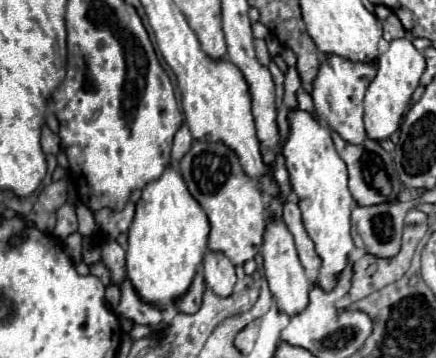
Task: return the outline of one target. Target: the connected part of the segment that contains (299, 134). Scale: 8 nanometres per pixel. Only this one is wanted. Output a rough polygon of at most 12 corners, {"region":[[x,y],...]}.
{"region":[[288,111],[282,145],[304,227],[328,291],[346,267],[346,163],[330,129]]}

